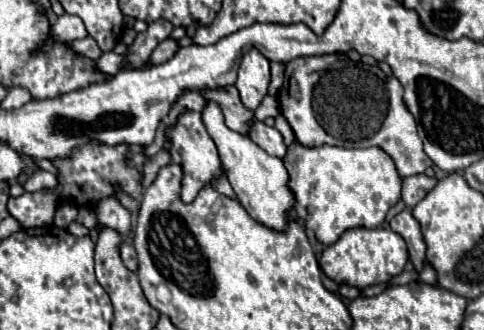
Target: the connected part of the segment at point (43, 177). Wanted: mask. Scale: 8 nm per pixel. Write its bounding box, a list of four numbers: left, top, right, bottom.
[24,170,58,188]

